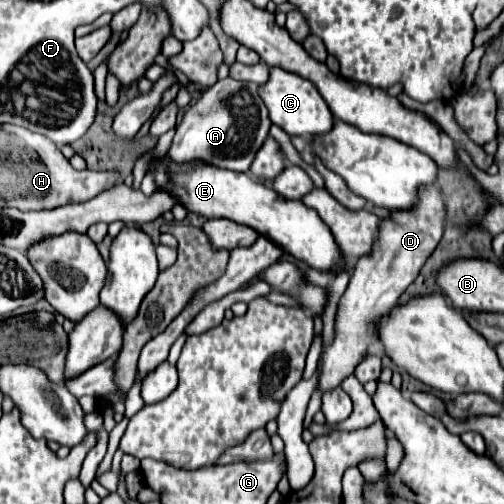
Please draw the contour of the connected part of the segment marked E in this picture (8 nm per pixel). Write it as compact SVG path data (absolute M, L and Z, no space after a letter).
M167 154L153 160L147 172L153 172L153 176L157 176L157 184L161 184L161 190L175 194L175 200L189 212L205 218L229 218L237 224L251 226L261 236L281 246L295 260L303 260L311 268L333 268L341 272L345 266L339 246L315 210L301 204L301 200L281 198L277 192L273 192L273 188L253 180L247 172L209 168L209 164L197 164L197 160L193 160L193 164L173 164Z

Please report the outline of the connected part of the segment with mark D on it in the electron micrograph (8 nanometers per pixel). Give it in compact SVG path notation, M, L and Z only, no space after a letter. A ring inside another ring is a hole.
M439 184L433 188L421 188L421 204L413 212L393 212L393 220L381 220L381 232L377 232L377 248L373 256L363 256L351 274L349 286L339 300L335 320L335 340L323 352L321 382L317 388L323 392L333 390L341 380L353 374L355 366L363 360L371 342L377 342L375 324L381 320L407 286L417 278L421 266L439 244L445 228L445 200Z

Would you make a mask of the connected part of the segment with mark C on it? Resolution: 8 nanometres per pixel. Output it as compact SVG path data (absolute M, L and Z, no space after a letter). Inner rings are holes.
M269 68L269 80L259 86L261 100L265 102L271 122L283 128L289 136L303 136L303 134L325 134L333 128L333 114L325 100L321 98L319 90L313 86L313 82L299 78L293 72L287 72L283 68Z

